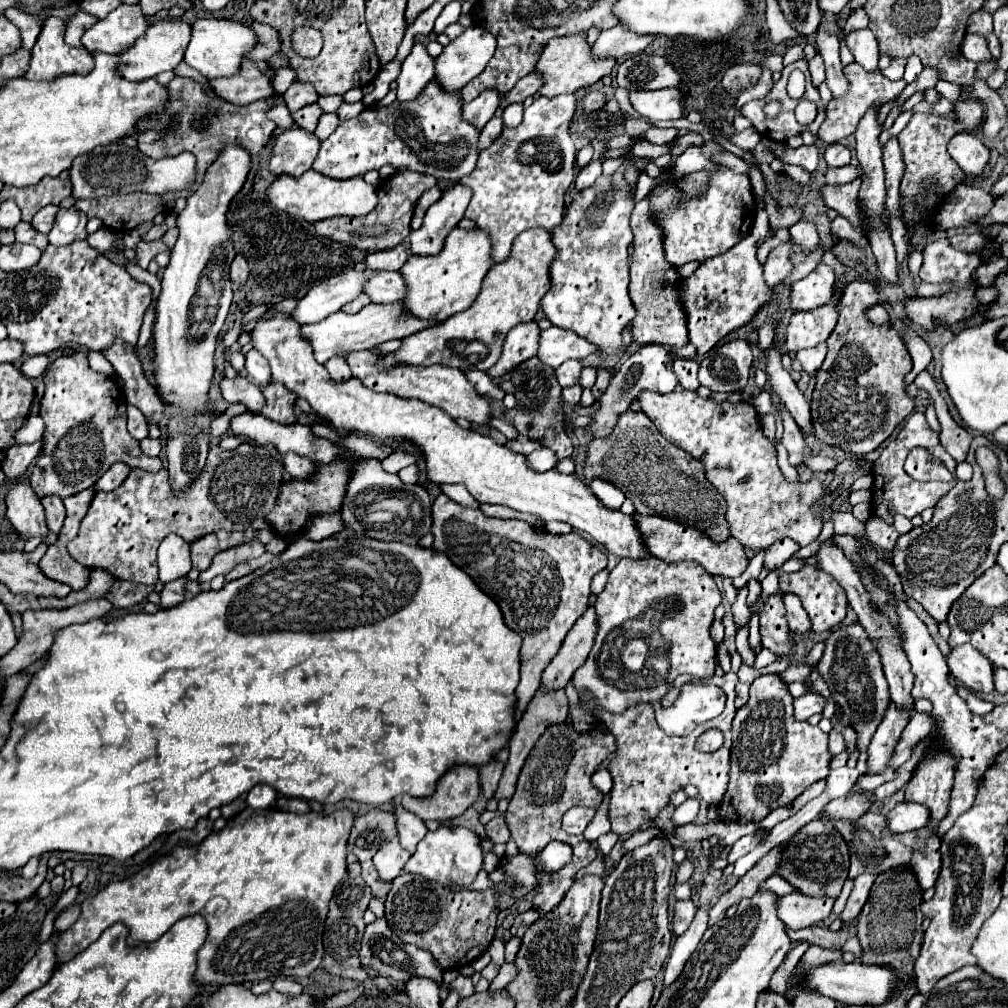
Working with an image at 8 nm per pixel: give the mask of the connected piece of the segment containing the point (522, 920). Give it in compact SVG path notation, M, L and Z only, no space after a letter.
M532 906L532 908L530 908L530 910L527 912L516 916L516 920L514 920L514 926L516 926L516 928L520 926L529 926L532 924L532 922L534 922L534 920L538 920L538 918L540 918L540 912L538 912L538 910Z

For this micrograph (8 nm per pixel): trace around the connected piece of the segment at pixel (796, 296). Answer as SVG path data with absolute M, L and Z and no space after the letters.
M818 264L806 278L792 284L794 310L814 310L830 302L834 296L834 280L832 268Z

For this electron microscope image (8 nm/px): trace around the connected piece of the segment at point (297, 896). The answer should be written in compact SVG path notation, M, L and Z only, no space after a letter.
M348 808L336 810L336 812L328 814L328 816L324 816L320 812L310 812L306 816L296 816L296 814L288 814L288 812L280 812L280 810L256 810L254 822L250 822L250 824L248 824L248 820L246 822L242 822L242 820L238 822L238 814L236 814L234 818L228 820L228 824L220 832L210 834L202 844L198 844L198 846L176 846L176 848L172 848L172 852L160 856L158 860L154 860L152 864L142 868L136 876L120 880L120 882L112 882L112 884L104 886L94 898L84 900L82 902L82 914L76 920L74 930L70 926L70 930L62 932L62 938L58 942L58 960L60 962L68 962L70 958L74 958L82 950L86 950L114 922L124 922L130 928L130 944L140 944L140 942L158 940L176 920L200 912L204 916L204 920L208 922L208 938L206 938L206 944L202 946L202 950L198 954L198 970L196 970L196 980L198 982L202 982L202 984L212 984L212 982L214 984L242 984L242 982L254 982L254 980L262 982L262 980L274 978L274 976L298 976L298 978L308 976L322 962L322 954L324 954L322 930L324 930L324 922L326 922L326 916L328 916L328 904L330 904L330 898L334 894L334 888L342 882L342 878L348 872L348 866L346 866L346 844L348 844L352 820L354 820L354 814Z

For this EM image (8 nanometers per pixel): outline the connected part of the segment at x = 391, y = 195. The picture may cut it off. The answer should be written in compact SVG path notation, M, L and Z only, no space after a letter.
M408 170L398 172L378 184L378 206L370 214L358 216L358 218L336 216L330 220L320 220L314 224L314 228L324 238L330 238L334 242L340 242L340 244L346 244L346 246L352 246L358 250L366 250L366 252L390 250L390 248L398 246L410 234L410 220L414 214L414 206L416 206L418 198L434 186L438 186L438 180L430 178L426 174L408 172Z

